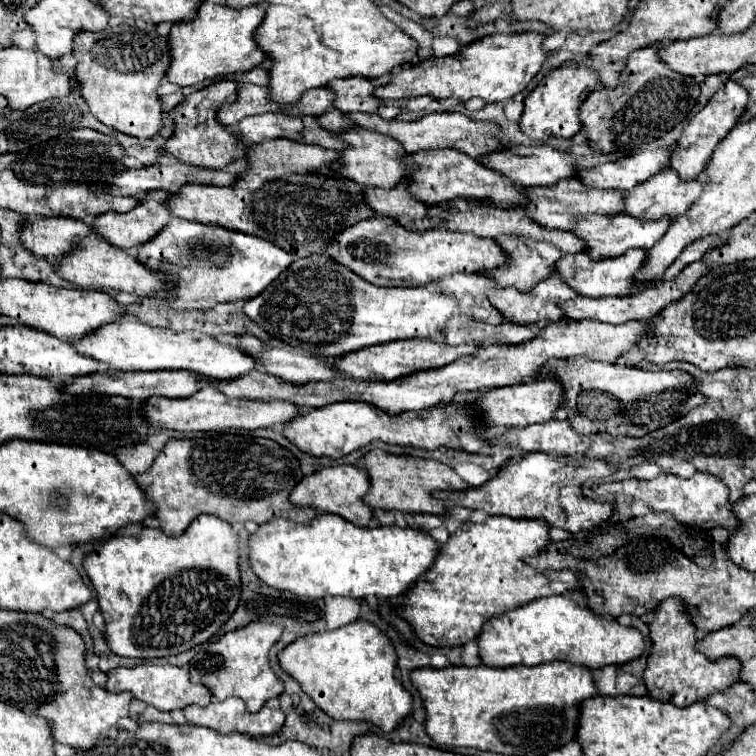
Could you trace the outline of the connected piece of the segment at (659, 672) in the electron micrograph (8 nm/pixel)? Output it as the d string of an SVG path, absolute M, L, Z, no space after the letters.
M666 599L658 603L654 621L650 623L650 641L652 649L644 669L644 685L648 695L656 701L686 707L710 693L722 693L740 677L740 663L736 659L708 661L700 651L696 651L696 631L686 617L684 603L680 599Z

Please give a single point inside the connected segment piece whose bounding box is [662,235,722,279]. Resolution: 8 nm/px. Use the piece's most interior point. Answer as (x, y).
(693, 252)

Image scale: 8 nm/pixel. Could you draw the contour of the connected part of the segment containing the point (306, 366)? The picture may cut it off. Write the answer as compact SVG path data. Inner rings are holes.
M240 335L238 347L246 355L262 363L266 373L286 383L302 385L308 381L326 381L336 375L328 365L324 365L322 361L316 361L316 357L270 347L268 343L262 343L254 335Z

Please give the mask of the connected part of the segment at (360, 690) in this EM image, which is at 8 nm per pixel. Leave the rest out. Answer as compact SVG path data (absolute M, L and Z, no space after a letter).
M352 621L334 631L296 639L280 651L278 663L332 719L368 721L382 731L392 731L412 709L410 693L394 677L392 643L368 621Z

